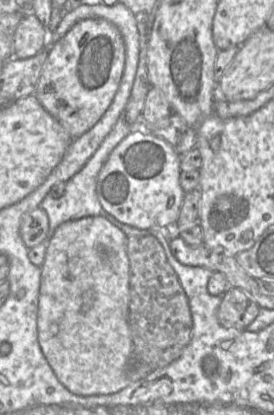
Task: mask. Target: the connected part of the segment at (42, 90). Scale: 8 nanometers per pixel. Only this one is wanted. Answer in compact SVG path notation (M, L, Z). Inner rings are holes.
M105 19L82 20L49 48L33 95L43 108L62 125L71 139L78 138L89 131L111 105L122 79L125 56L122 35L114 24Z

